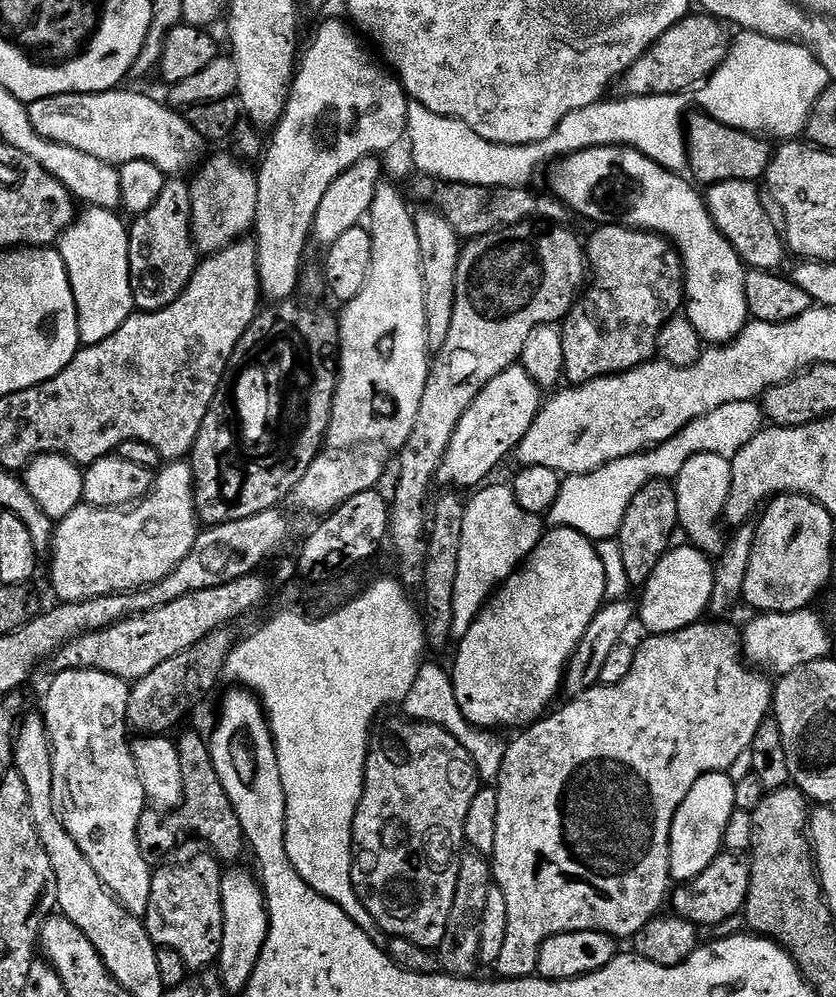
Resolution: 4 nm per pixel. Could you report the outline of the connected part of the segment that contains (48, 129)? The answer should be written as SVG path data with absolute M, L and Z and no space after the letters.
M124 91L71 92L34 100L28 104L28 117L34 130L50 142L72 146L82 154L94 154L94 158L117 166L145 160L158 166L168 178L184 174L180 172L186 171L196 156L205 155L206 142L197 136L187 115L160 105L152 96Z

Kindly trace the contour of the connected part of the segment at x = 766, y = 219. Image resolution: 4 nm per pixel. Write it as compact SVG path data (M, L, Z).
M751 180L718 182L711 185L706 192L708 213L714 226L718 226L720 233L728 239L730 246L734 246L734 250L749 269L775 273L779 269L776 267L783 262L784 256L786 257L786 248L782 243L782 232L773 213L771 211L768 213L760 205L762 192L756 187Z

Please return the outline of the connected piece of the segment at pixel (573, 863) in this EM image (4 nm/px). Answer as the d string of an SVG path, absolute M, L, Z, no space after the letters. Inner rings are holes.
M701 622L699 624L691 624L677 632L670 634L662 634L661 636L649 635L648 641L644 645L637 647L636 657L634 658L633 666L630 669L626 678L617 685L600 684L597 687L586 690L581 696L571 697L567 701L568 705L565 708L557 707L555 710L549 711L547 715L536 721L534 724L527 725L519 733L520 736L516 741L508 744L508 749L505 752L505 760L502 762L500 775L495 781L494 787L498 794L498 827L496 827L494 837L494 850L490 857L492 865L492 878L495 887L502 890L502 898L506 898L506 943L502 945L502 954L496 959L494 965L495 975L506 980L521 980L527 976L533 975L536 971L536 952L542 946L542 942L546 942L546 938L554 938L554 934L570 934L578 930L594 930L595 932L605 932L617 938L634 938L638 934L638 930L642 930L642 926L646 926L646 922L652 919L661 911L660 908L665 907L666 901L670 896L670 830L674 822L674 814L678 814L678 806L682 806L682 802L686 802L686 794L690 794L690 790L694 786L694 782L698 782L698 778L702 778L706 774L714 774L715 772L727 772L730 766L734 766L734 762L738 762L738 757L743 752L749 751L754 742L754 734L758 734L758 726L762 726L762 722L769 719L772 711L772 693L774 684L771 679L763 671L757 670L755 667L749 666L744 658L742 651L742 636L739 631L736 632L730 625L724 624L728 622L712 622L716 624L708 624L709 622Z

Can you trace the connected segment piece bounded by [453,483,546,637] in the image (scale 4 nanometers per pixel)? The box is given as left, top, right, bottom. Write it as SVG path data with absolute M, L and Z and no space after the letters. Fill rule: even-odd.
M507 483L491 484L473 491L472 500L470 496L464 505L466 518L462 518L462 538L458 546L458 578L454 578L453 625L457 637L468 633L492 593L514 575L546 531L541 517L518 506L518 498L514 498Z

